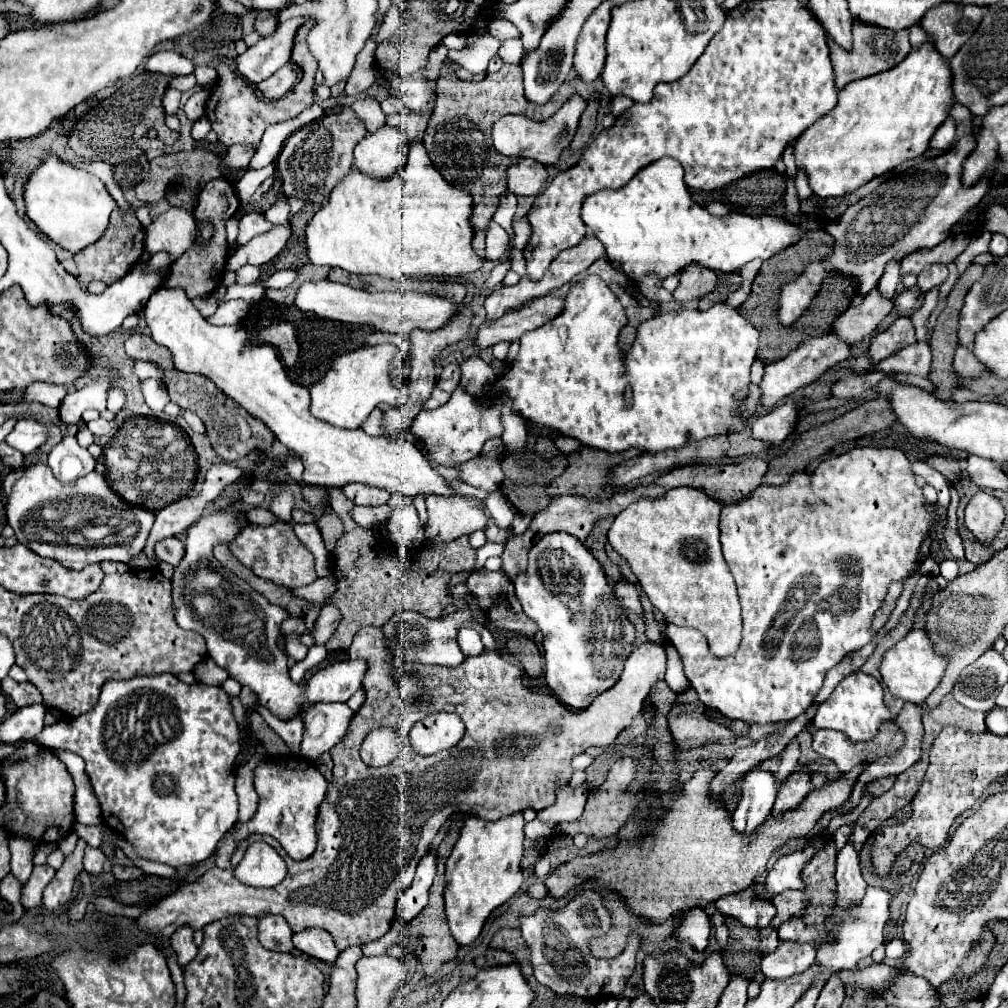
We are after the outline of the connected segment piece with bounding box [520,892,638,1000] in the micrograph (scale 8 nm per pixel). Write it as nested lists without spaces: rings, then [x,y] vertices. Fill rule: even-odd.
[[[586,892],[588,900],[582,900],[582,896],[576,896],[564,910],[552,912],[552,910],[538,910],[534,916],[522,918],[522,936],[530,948],[530,962],[534,968],[534,978],[548,986],[556,994],[572,994],[588,1000],[598,1000],[606,996],[622,996],[628,978],[634,972],[636,966],[636,950],[638,950],[638,938],[630,938],[628,948],[616,956],[614,960],[598,960],[590,954],[588,938],[604,934],[610,926],[608,910],[602,904],[602,898],[594,892]],[[592,904],[596,910],[596,916],[600,918],[598,928],[586,928],[584,920],[580,916],[582,906]]]

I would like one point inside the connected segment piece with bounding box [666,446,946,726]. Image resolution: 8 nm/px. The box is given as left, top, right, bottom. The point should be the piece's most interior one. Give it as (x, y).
(813, 559)

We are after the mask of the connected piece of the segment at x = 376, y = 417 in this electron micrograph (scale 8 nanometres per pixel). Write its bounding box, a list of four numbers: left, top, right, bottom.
[360,408,384,436]

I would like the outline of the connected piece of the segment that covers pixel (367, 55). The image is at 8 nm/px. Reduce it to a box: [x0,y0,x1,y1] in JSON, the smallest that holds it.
[346,38,376,96]

